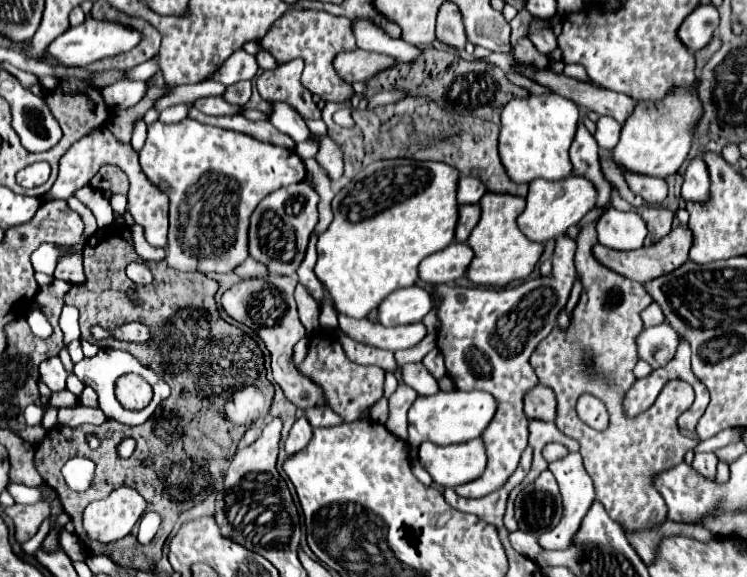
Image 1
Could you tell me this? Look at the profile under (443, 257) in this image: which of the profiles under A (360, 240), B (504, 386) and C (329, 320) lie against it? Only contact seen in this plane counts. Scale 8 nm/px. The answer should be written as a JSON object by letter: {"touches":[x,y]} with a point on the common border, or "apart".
{"A":{"touches":[432,254]},"B":{"touches":[443,284]},"C":"apart"}

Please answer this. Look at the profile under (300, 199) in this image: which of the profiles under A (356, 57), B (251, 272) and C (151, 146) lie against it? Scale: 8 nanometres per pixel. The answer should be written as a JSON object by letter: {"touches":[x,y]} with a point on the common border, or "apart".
{"A":"apart","B":{"touches":[261,262]},"C":{"touches":[258,204]}}

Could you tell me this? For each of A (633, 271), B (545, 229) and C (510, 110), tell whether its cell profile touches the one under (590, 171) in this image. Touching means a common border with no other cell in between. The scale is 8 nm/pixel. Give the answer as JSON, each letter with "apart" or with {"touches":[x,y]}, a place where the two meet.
{"A":"apart","B":{"touches":[590,182]},"C":{"touches":[570,147]}}

